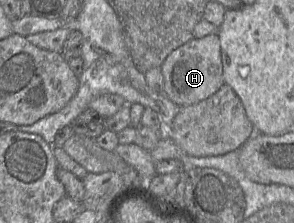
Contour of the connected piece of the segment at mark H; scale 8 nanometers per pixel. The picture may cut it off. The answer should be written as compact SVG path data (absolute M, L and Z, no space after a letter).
M210 34L200 39L193 38L172 51L160 68L164 94L176 105L184 107L209 98L224 85L219 37Z

